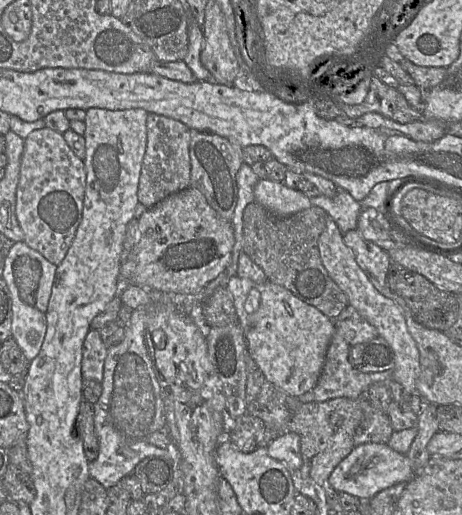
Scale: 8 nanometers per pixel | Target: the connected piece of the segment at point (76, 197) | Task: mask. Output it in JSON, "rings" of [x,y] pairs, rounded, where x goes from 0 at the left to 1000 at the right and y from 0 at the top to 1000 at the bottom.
{"rings":[[[97,247],[52,268],[35,421],[52,452],[50,468],[121,517],[141,501],[175,433],[184,367],[182,313],[152,289],[134,258]]]}

